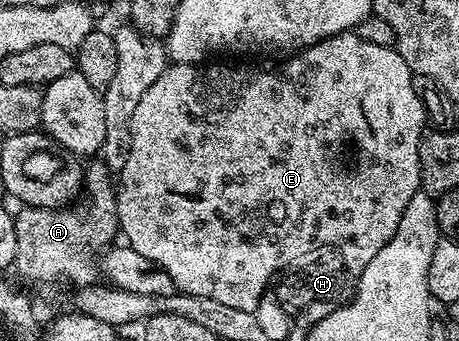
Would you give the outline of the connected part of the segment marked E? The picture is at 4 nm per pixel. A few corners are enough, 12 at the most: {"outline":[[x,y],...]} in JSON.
{"outline":[[350,30],[170,63],[131,114],[124,243],[256,312],[326,241],[361,272],[427,117]]}

